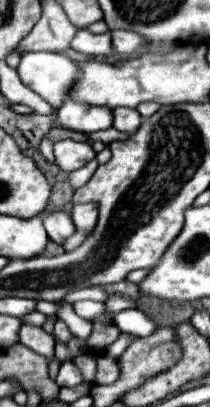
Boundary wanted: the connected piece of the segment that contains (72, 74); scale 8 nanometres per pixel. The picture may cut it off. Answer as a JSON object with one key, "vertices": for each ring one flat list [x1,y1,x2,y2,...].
{"vertices":[[28,52,22,56,18,74,22,82,40,94,50,106,60,108,80,76,80,68,58,52]]}

